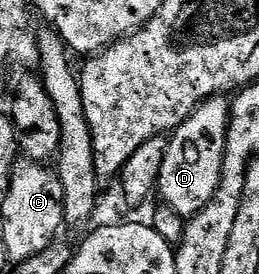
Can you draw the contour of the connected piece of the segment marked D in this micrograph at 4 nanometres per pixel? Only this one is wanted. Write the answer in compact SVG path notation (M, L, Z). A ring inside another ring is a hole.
M222 96L204 101L194 109L178 129L170 134L165 151L165 163L161 163L161 175L157 186L162 204L168 205L184 217L190 219L201 212L213 199L221 181L222 160L225 159L227 124L231 111Z

